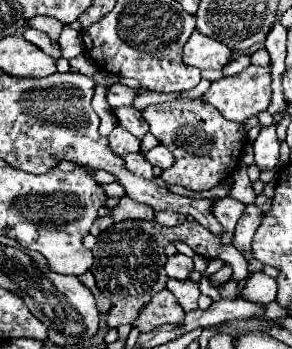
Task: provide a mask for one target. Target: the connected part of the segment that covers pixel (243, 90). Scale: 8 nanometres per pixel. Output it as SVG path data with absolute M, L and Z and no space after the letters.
M249 66L241 74L215 80L215 82L211 82L211 88L201 96L201 100L215 106L221 112L221 116L225 116L227 120L245 122L247 118L255 116L257 112L267 110L267 106L271 102L271 68Z

